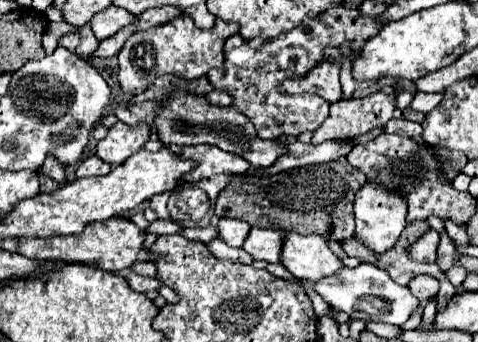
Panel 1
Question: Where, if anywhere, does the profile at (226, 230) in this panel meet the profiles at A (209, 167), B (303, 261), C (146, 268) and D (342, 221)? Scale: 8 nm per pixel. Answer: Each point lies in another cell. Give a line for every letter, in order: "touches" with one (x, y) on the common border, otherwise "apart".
A: apart
B: apart
C: apart
D: touches (236, 219)

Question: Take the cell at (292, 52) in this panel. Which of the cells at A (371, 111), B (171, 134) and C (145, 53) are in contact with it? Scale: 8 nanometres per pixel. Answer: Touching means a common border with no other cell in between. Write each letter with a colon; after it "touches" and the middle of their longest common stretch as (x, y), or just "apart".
A: touches (325, 119)
B: touches (252, 124)
C: touches (223, 54)

